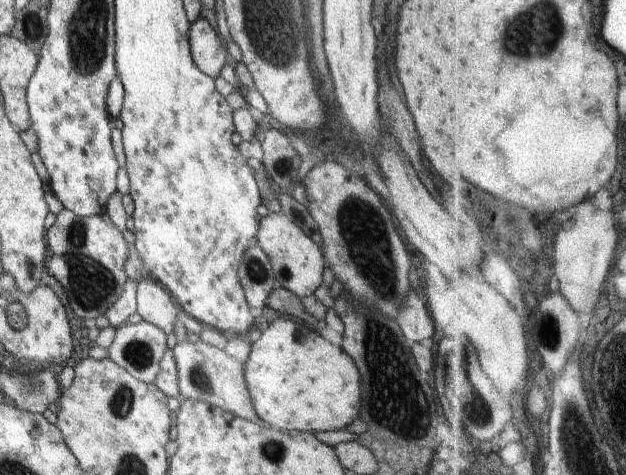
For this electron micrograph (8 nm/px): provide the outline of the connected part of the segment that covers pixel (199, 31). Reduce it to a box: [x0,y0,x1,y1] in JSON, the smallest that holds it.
[189,18,231,79]

